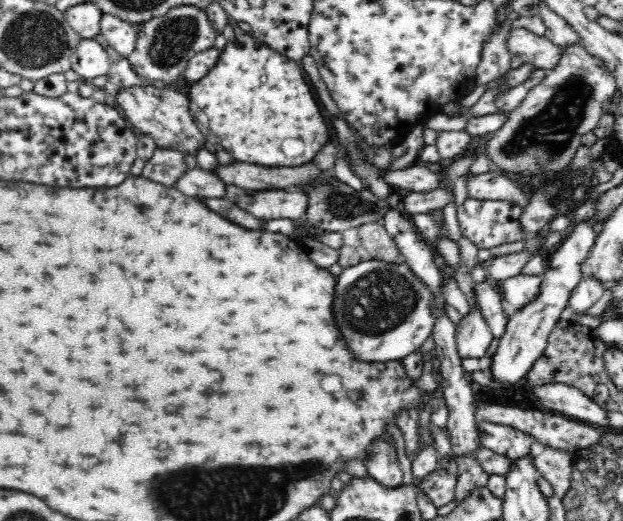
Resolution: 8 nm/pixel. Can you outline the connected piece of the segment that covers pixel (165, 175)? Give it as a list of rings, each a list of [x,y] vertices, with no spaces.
[[[157,147],[154,150],[153,156],[146,161],[141,176],[154,181],[155,183],[166,186],[175,186],[177,179],[188,170],[187,164],[185,164],[185,161],[183,160],[184,156],[185,155],[180,151]]]

